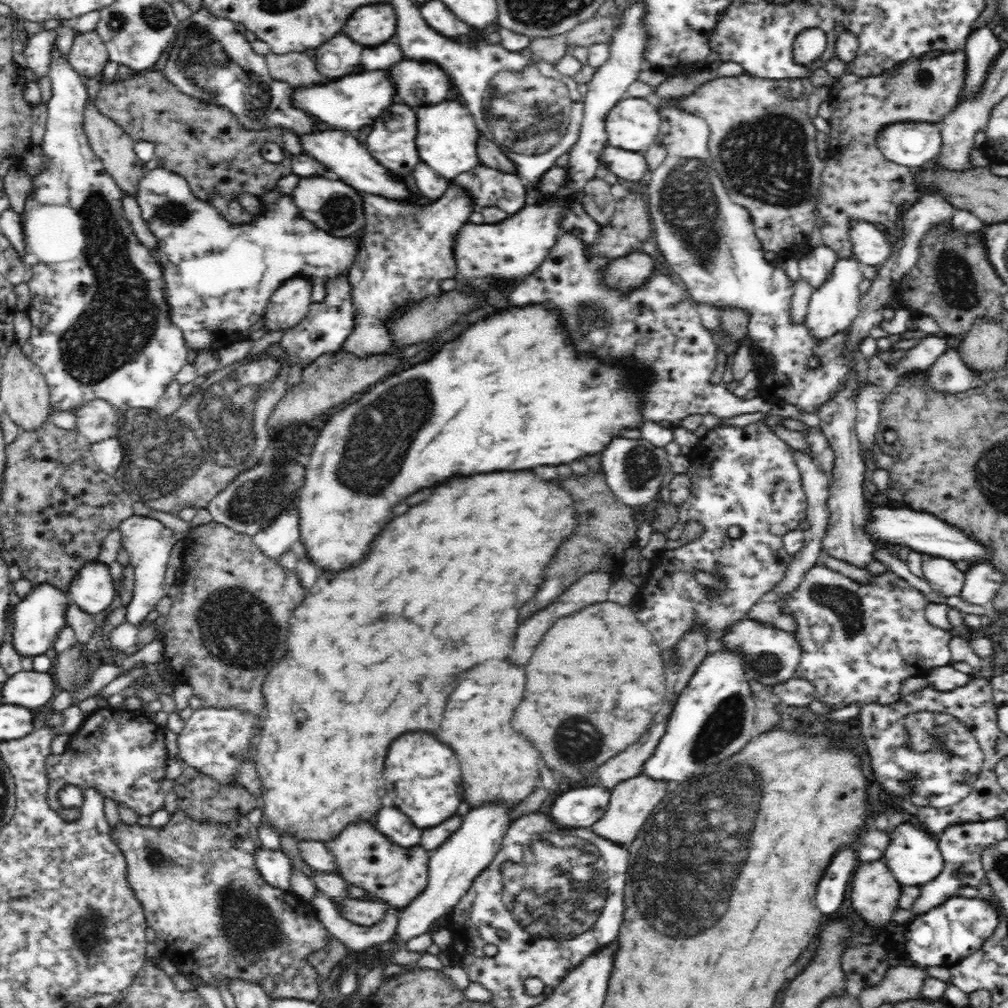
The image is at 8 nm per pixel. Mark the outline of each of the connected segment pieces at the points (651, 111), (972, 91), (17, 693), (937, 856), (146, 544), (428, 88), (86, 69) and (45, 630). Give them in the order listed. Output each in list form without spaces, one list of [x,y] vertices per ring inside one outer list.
[[[625,98],[605,118],[607,145],[643,153],[658,142],[661,117],[658,109],[642,98]]]
[[[980,27],[972,30],[966,38],[966,80],[962,92],[958,94],[959,102],[976,98],[982,88],[994,60],[1002,52],[1002,44],[990,27]]]
[[[20,671],[9,676],[4,684],[1,702],[36,709],[46,704],[56,690],[52,672]]]
[[[900,824],[889,834],[889,843],[882,862],[892,871],[900,885],[921,886],[938,877],[944,868],[944,858],[939,849],[937,837],[922,826]]]
[[[134,514],[124,519],[117,529],[121,532],[122,546],[128,552],[129,565],[134,568],[134,576],[136,576],[132,601],[127,606],[126,621],[130,624],[145,623],[148,614],[153,612],[158,602],[167,596],[168,590],[164,589],[164,574],[168,570],[168,558],[170,558],[172,546],[178,537],[172,529],[159,520]]]
[[[406,60],[390,70],[398,86],[398,96],[408,106],[440,103],[450,92],[450,78],[438,64]]]
[[[95,30],[75,35],[66,57],[70,66],[89,82],[99,80],[101,67],[110,60],[108,49]]]
[[[44,583],[35,585],[33,590],[14,609],[14,648],[20,656],[27,658],[45,654],[55,646],[58,635],[67,625],[67,608],[72,604],[67,594],[61,593],[54,586]]]

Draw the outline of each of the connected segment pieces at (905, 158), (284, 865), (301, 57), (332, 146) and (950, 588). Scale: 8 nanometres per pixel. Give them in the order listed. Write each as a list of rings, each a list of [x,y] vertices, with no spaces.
[[[939,124],[892,125],[885,129],[877,140],[884,158],[912,170],[932,161],[942,147]]]
[[[260,848],[257,850],[257,865],[263,879],[276,888],[290,890],[292,872],[291,860],[284,851],[278,849]]]
[[[271,51],[265,54],[270,76],[292,87],[306,85],[304,82],[328,82],[326,78],[320,78],[320,74],[316,74],[316,64],[312,58],[304,51],[288,54],[274,54]]]
[[[336,129],[328,130],[328,132],[308,132],[308,134],[302,134],[298,137],[302,143],[304,153],[312,157],[314,161],[320,162],[328,171],[336,174],[340,181],[355,188],[360,193],[370,194],[371,196],[384,195],[387,198],[406,199],[407,202],[411,202],[412,195],[410,195],[410,190],[403,182],[403,178],[389,173],[388,170],[384,169],[384,166],[380,166],[370,156],[370,152],[356,138],[352,138],[348,132]]]
[[[922,553],[922,572],[932,591],[942,597],[959,596],[962,593],[965,583],[965,572],[960,571],[954,561],[942,557],[931,556]]]

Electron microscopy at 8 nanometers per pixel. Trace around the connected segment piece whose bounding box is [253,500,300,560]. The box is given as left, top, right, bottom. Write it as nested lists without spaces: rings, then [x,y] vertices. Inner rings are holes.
[[[294,500],[294,506],[290,506],[288,510],[284,510],[284,512],[276,518],[274,524],[270,524],[268,528],[264,528],[264,530],[260,530],[260,532],[254,535],[253,541],[260,549],[260,552],[264,553],[264,556],[278,560],[281,554],[290,551],[290,546],[292,546],[296,540],[300,539],[298,512],[296,512],[295,502],[296,500]]]

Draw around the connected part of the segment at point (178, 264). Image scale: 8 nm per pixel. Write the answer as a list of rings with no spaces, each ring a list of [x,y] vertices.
[[[157,167],[147,172],[138,183],[135,198],[141,208],[142,218],[156,237],[158,248],[151,252],[166,279],[166,299],[170,303],[171,318],[183,331],[185,345],[192,350],[213,350],[226,346],[235,340],[250,338],[250,328],[260,320],[272,294],[289,278],[300,276],[307,280],[330,282],[346,274],[354,264],[360,250],[362,238],[355,236],[334,236],[316,228],[304,220],[297,206],[292,206],[290,195],[276,191],[265,192],[259,202],[266,210],[250,224],[232,224],[209,202],[198,198],[187,181],[178,174]]]

